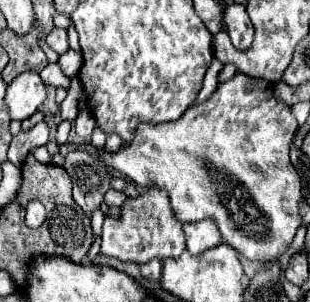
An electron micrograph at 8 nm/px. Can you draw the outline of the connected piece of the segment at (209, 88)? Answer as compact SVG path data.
M213 59L211 65L209 65L209 69L207 69L207 73L205 73L202 89L194 101L194 105L203 103L217 89L217 75L219 75L221 69L223 69L223 63L219 63L217 59Z

